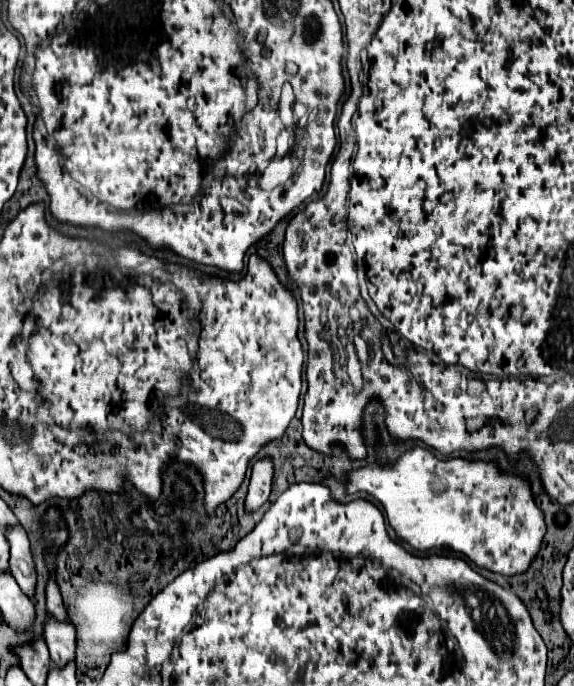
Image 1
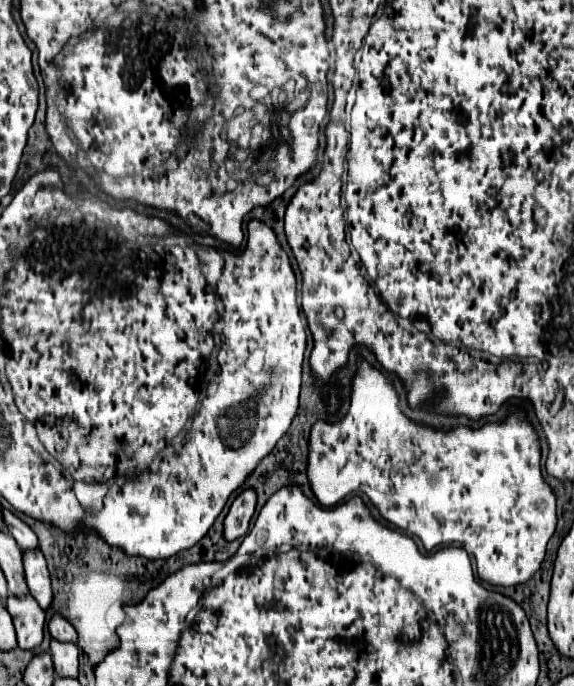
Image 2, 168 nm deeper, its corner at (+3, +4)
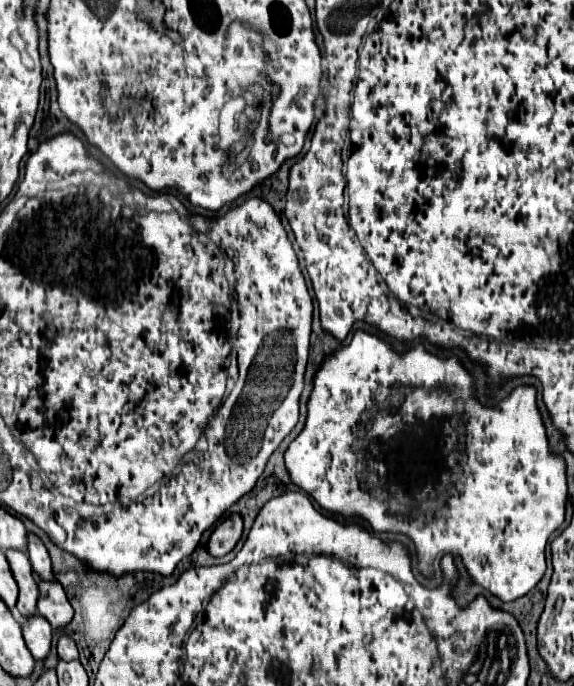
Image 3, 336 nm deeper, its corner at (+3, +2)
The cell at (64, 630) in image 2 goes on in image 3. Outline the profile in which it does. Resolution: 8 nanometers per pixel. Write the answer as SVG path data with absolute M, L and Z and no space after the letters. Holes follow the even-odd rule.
M62 636L62 638L60 638L60 642L58 642L58 656L60 656L60 660L64 660L64 662L78 660L76 644L74 644L68 636Z

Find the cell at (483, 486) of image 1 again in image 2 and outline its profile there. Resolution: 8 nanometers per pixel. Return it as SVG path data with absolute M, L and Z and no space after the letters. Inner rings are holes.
M362 362L352 382L350 410L346 418L334 424L316 422L312 426L308 454L308 478L312 490L322 506L334 506L352 492L364 492L388 522L422 538L426 550L432 550L438 544L458 542L466 552L474 554L478 576L484 582L496 586L524 584L540 568L546 544L554 534L556 496L542 478L540 442L534 428L522 412L514 408L510 408L510 412L506 422L484 424L478 430L456 428L443 431L414 426L414 422L398 408L392 380L384 372Z

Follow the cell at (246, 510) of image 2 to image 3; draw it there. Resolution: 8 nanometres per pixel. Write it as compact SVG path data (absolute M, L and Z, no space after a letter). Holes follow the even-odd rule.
M232 514L230 518L224 520L224 524L218 524L214 528L212 536L208 538L206 550L214 558L226 556L236 546L236 542L240 540L240 534L242 534L242 518L238 514Z

